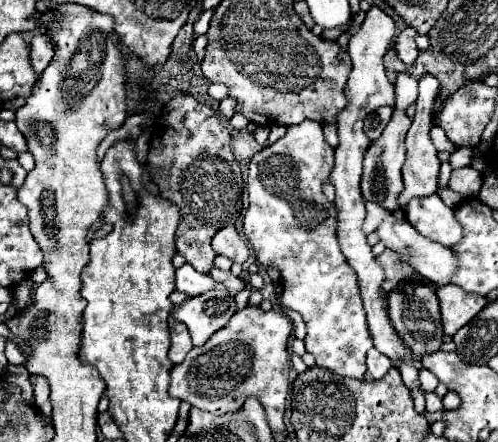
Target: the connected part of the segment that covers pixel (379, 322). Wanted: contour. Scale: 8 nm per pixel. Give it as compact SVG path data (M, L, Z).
M373 6L367 12L367 18L361 24L359 32L349 38L349 56L351 56L351 62L353 62L353 70L351 70L351 76L349 76L347 86L345 86L347 106L337 114L339 146L335 150L335 168L331 170L329 182L335 186L334 203L337 206L337 240L339 240L343 256L347 258L347 262L353 266L353 270L359 276L361 298L363 298L363 306L365 306L365 312L367 312L367 322L369 322L369 330L371 330L371 336L373 336L373 344L379 352L387 354L393 360L393 364L399 368L399 372L403 376L403 382L411 392L415 410L419 414L423 414L425 412L425 398L418 381L419 372L411 362L401 362L401 358L411 356L411 352L405 348L405 344L401 342L401 338L395 334L395 330L391 326L391 320L387 316L387 300L379 292L381 282L383 282L383 268L375 262L375 256L371 254L371 246L367 244L365 234L361 230L361 224L365 220L365 204L363 204L359 182L361 182L361 172L363 172L363 156L365 156L365 152L371 144L369 138L365 138L365 132L363 132L363 118L369 112L373 112L381 106L393 106L395 104L395 92L391 88L391 82L387 80L385 66L383 66L383 56L389 50L393 38L395 38L395 24L377 6Z

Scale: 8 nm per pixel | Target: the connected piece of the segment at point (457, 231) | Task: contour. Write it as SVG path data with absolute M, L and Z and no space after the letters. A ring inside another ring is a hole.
M439 194L413 198L405 206L405 218L419 234L451 248L463 238L459 222L453 218L453 210L443 204Z

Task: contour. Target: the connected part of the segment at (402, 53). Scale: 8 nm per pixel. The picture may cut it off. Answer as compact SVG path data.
M405 28L405 30L395 38L393 48L395 48L395 52L397 52L397 58L399 58L401 62L405 62L405 64L413 64L415 58L417 58L417 54L419 54L417 44L415 44L415 36L417 36L415 28Z

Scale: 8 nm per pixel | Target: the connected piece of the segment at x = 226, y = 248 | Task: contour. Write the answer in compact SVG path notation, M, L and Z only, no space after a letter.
M233 224L221 228L215 236L213 236L213 250L221 256L227 256L229 260L243 264L249 258L249 248L245 238L237 232L237 228Z

